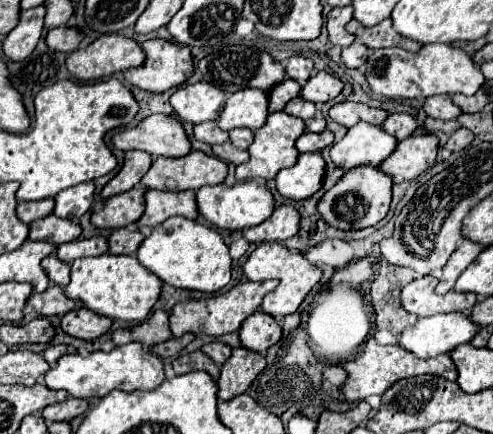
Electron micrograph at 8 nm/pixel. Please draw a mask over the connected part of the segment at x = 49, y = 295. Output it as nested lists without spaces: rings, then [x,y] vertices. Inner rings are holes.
[[[49,285],[49,289],[45,289],[43,293],[33,293],[27,301],[39,315],[65,315],[73,309],[79,309],[83,307],[83,303],[79,301],[73,301],[73,299],[67,299],[63,295],[63,289],[57,287],[57,285]]]

